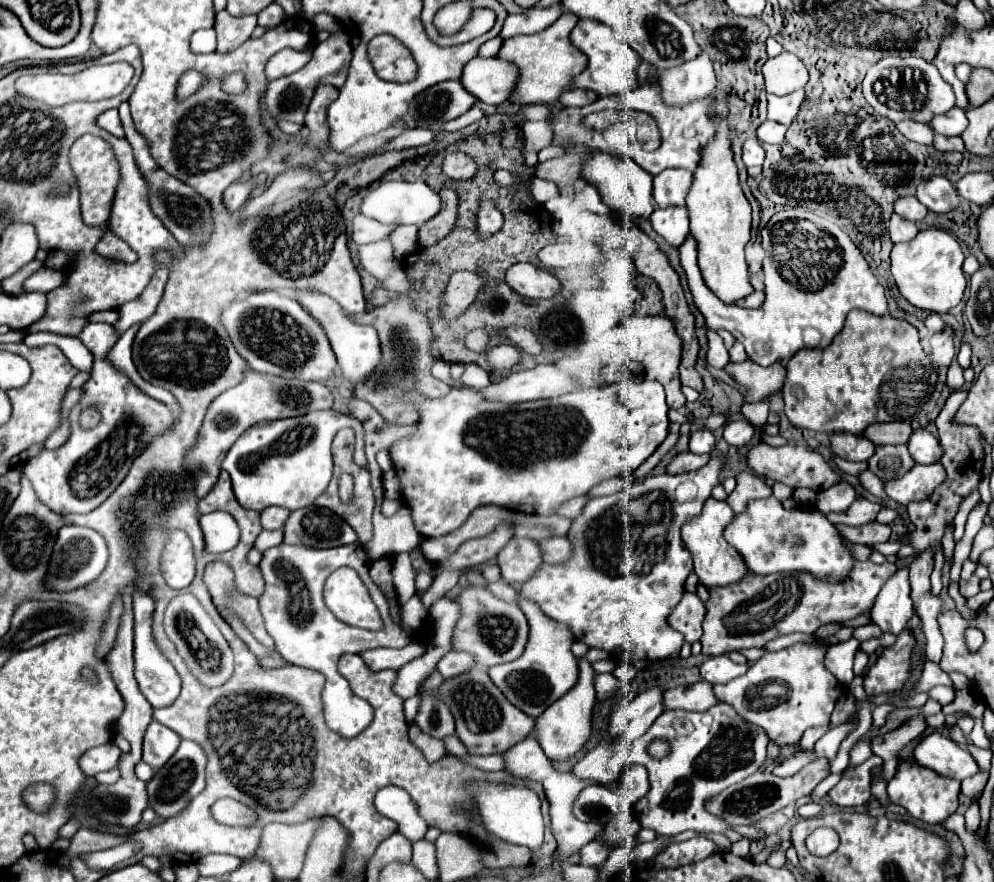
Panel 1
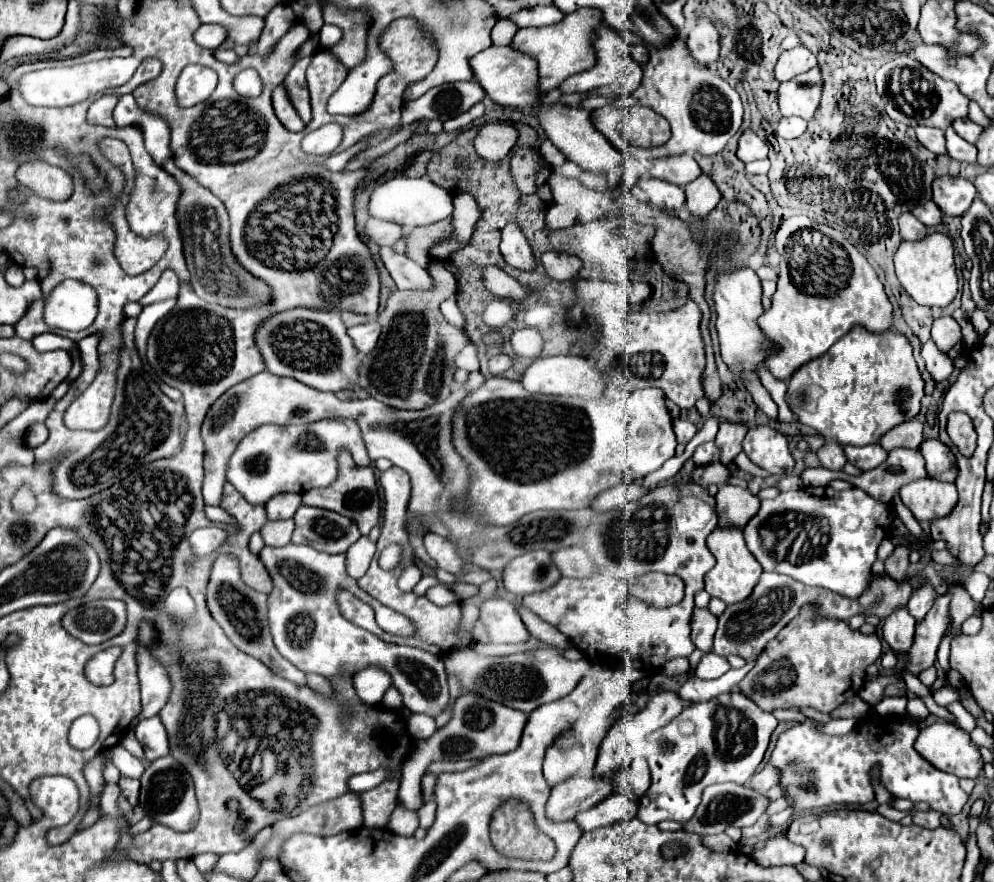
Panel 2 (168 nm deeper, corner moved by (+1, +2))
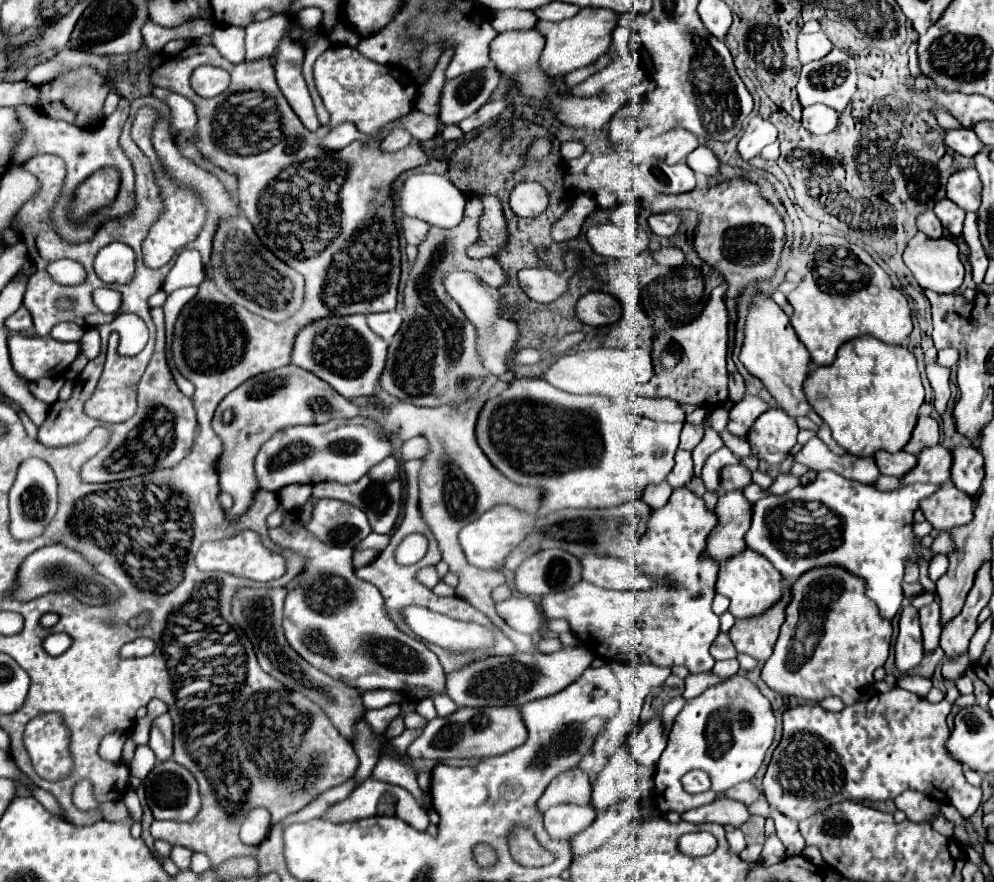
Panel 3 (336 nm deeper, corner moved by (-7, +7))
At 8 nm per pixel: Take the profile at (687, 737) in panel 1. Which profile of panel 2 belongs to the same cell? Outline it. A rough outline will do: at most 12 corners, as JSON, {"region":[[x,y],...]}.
{"region":[[736,691],[646,739],[638,819],[686,823],[748,781],[778,721]]}

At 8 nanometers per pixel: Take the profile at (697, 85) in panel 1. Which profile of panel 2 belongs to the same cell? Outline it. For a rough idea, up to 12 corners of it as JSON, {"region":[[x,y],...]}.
{"region":[[698,17],[688,33],[688,49],[698,63],[718,59],[718,31]]}

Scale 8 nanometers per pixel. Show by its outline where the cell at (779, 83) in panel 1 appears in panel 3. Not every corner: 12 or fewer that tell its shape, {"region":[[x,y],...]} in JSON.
{"region":[[824,32],[798,36],[802,64],[820,60],[832,42]]}

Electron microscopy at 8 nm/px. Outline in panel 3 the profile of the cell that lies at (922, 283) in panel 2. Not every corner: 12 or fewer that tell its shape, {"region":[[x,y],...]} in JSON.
{"region":[[918,232],[904,264],[924,290],[954,294],[964,266],[950,236]]}

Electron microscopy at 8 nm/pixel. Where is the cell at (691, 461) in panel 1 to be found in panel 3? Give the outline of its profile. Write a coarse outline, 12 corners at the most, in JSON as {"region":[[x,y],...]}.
{"region":[[738,462],[720,470],[720,490],[742,490],[752,482]]}

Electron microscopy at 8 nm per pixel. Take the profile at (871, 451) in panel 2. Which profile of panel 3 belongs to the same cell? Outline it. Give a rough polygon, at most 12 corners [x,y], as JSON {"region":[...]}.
{"region":[[908,452],[874,454],[884,476],[902,476],[916,458]]}

